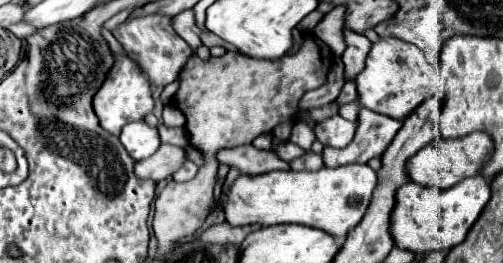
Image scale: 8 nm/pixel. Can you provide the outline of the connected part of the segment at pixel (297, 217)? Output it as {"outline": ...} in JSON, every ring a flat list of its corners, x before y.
{"outline":[[343,165,343,167,323,167,321,171,271,171,263,175,239,175,237,181,231,185,227,197,221,199,225,207,227,223,231,225,279,225,279,223,297,223,319,227,331,235,337,235,341,241,347,237,347,231,363,219,367,211,367,203,371,201,371,191,375,189,377,175,369,165]]}

